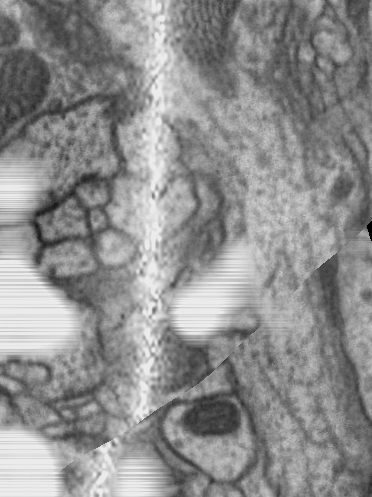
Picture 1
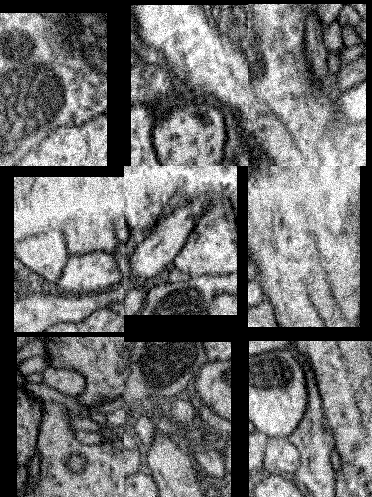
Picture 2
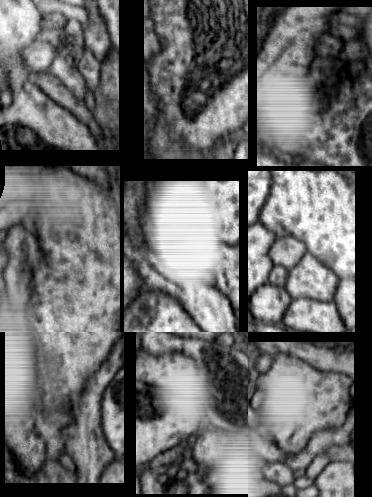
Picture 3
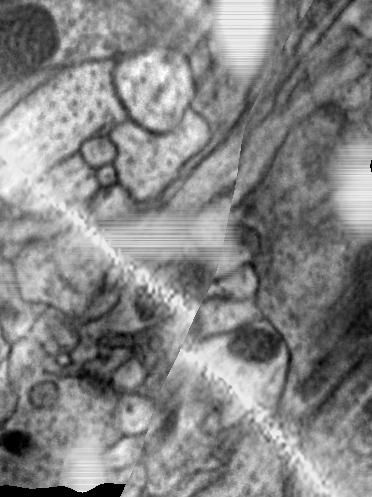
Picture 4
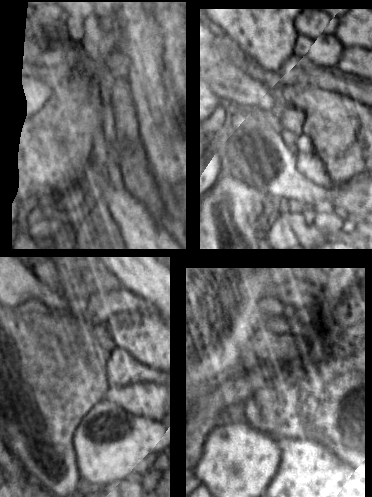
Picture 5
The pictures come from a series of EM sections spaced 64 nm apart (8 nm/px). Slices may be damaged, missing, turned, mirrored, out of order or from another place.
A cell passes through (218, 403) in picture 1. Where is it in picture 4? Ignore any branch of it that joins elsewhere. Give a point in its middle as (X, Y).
(250, 363)

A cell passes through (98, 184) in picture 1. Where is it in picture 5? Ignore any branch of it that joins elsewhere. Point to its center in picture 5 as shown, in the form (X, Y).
(311, 23)

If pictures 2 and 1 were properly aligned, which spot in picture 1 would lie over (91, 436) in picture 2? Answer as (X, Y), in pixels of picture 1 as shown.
(56, 429)

